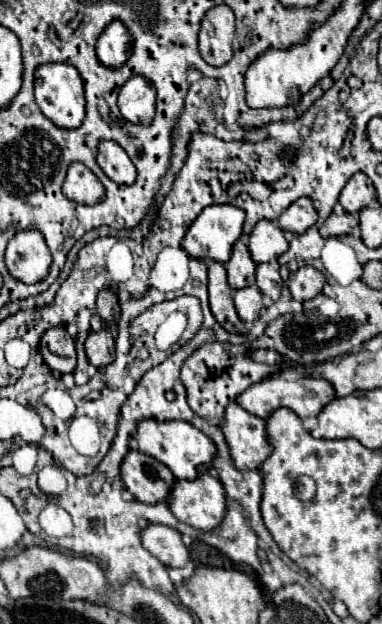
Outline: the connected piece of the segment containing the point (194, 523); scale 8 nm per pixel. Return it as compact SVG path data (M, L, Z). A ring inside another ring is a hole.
M199 469L199 477L195 481L177 481L173 491L171 491L171 497L169 497L167 505L171 507L173 515L181 523L187 523L187 525L191 525L195 529L201 529L201 531L211 531L215 527L219 527L225 513L227 513L225 489L207 469Z

